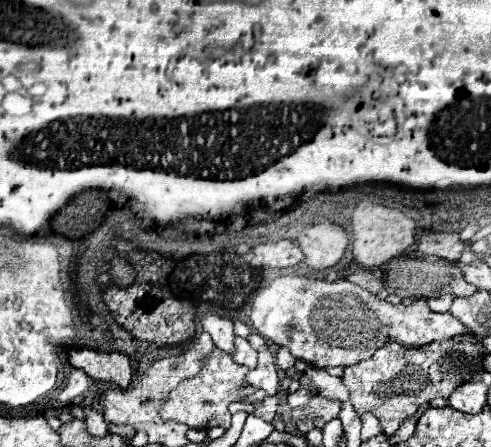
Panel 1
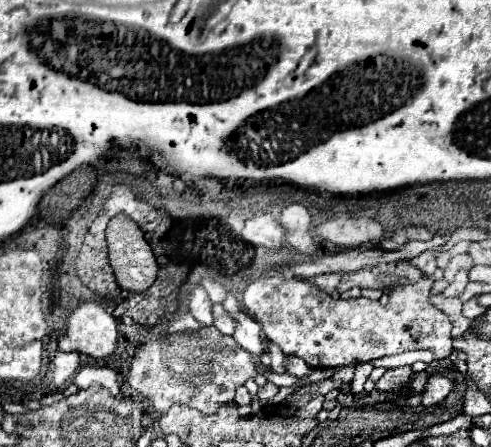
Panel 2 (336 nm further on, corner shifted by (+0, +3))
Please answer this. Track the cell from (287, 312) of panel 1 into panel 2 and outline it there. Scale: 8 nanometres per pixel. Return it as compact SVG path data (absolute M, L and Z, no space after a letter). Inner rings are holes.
M259 277L255 279L243 293L245 311L263 327L267 339L281 347L285 355L301 357L311 369L339 367L339 365L359 365L377 357L397 355L409 349L431 349L439 359L451 353L451 321L429 303L433 277L423 277L415 285L405 285L393 289L389 295L389 303L381 305L379 301L371 301L365 297L357 299L335 299L329 293L321 291L317 285L299 277Z

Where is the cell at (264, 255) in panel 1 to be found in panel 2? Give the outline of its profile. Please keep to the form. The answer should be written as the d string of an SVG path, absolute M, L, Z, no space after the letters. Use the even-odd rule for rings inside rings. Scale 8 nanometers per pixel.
M255 215L245 223L243 239L251 245L279 249L283 245L283 227L271 215Z

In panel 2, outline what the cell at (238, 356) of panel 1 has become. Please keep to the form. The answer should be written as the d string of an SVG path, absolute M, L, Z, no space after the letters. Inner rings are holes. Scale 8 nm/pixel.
M213 305L213 317L215 317L215 327L223 333L223 335L233 335L235 331L235 321L229 317L229 313L223 309L223 305Z

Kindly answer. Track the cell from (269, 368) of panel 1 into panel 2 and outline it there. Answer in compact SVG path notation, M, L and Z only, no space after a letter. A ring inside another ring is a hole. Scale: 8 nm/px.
M237 313L233 315L237 317L237 329L233 333L233 337L237 339L237 343L249 351L251 355L255 355L255 359L259 359L265 353L265 341L261 335L261 327L259 323L255 323L249 315L245 313Z

